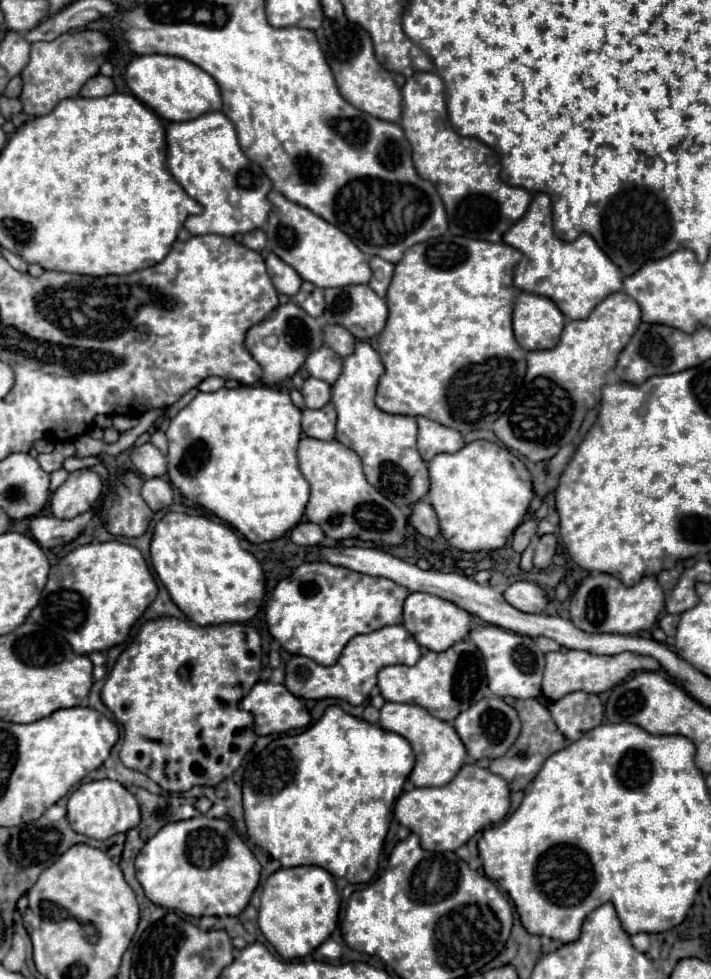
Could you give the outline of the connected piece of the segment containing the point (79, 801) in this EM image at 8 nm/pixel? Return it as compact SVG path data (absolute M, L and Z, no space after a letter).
M96 780L82 784L78 790L74 790L68 798L68 820L70 826L84 836L106 840L114 834L128 832L140 824L140 808L136 798L114 780Z

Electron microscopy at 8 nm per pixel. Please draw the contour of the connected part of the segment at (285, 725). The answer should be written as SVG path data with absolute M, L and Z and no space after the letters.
M258 682L240 706L254 714L254 728L258 736L282 734L288 730L306 728L310 724L310 712L304 702L288 692L284 684Z

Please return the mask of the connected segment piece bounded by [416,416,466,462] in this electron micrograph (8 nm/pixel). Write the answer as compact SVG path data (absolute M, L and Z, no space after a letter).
M418 416L416 420L418 420L418 450L426 462L430 462L436 454L458 452L460 448L466 446L458 430L446 428L424 416Z

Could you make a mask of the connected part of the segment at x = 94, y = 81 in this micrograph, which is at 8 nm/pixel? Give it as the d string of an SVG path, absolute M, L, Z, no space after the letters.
M102 74L90 78L84 88L80 90L80 96L84 98L100 98L100 96L110 96L114 92L114 82Z

